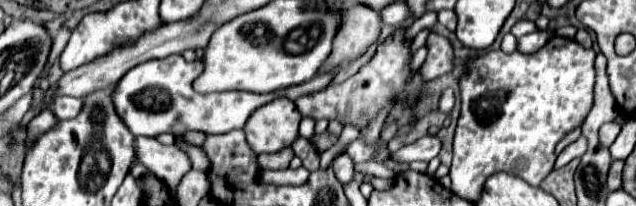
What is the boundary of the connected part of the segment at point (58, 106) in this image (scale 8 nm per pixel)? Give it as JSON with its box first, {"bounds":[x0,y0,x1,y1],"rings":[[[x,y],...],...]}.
{"bounds":[52,96,82,120],"rings":[[[60,96],[56,98],[54,106],[52,106],[52,112],[60,118],[60,120],[72,120],[78,110],[82,110],[82,100],[78,98],[70,98],[70,96]]]}

